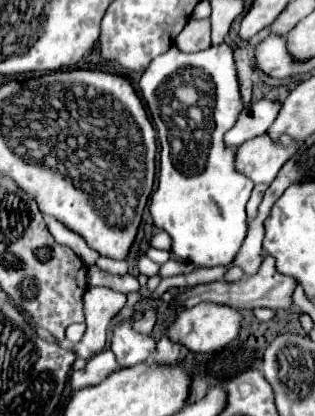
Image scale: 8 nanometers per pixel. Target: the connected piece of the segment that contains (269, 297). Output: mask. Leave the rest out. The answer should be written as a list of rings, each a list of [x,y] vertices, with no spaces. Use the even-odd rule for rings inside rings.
[[[266,257],[258,269],[256,275],[246,275],[244,279],[236,281],[236,283],[228,283],[228,281],[216,281],[216,283],[206,283],[206,285],[196,285],[194,289],[182,293],[176,301],[182,307],[194,307],[202,301],[210,301],[210,303],[224,303],[224,305],[232,305],[236,309],[256,309],[256,307],[268,307],[274,311],[282,311],[282,309],[290,309],[292,307],[292,293],[296,289],[296,281],[292,277],[284,277],[276,271],[276,261],[274,257]]]

